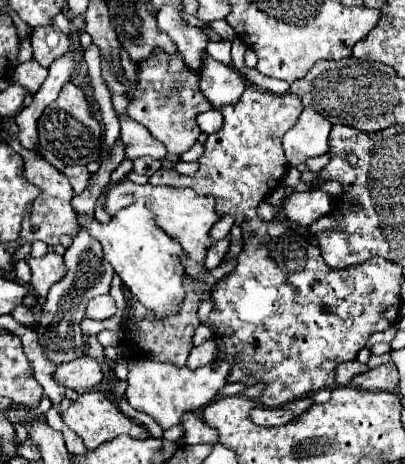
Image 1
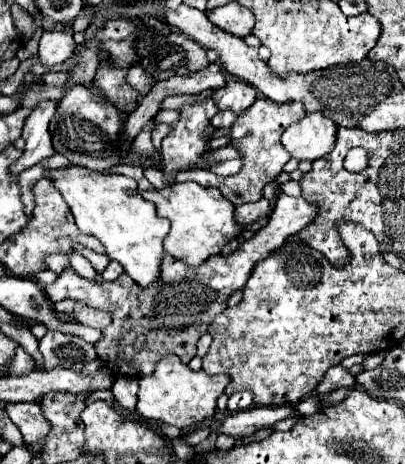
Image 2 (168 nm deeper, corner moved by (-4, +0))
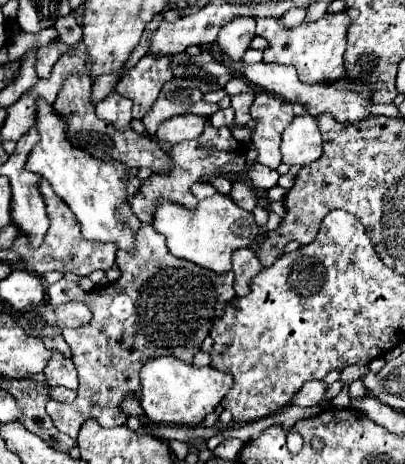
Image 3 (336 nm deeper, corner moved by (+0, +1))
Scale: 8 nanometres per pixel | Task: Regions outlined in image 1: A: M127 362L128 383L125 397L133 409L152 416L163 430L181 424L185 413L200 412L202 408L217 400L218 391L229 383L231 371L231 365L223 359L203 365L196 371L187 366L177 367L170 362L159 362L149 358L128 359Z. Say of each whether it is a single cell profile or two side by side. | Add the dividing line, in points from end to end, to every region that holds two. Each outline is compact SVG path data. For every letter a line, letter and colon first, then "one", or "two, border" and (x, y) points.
A: one

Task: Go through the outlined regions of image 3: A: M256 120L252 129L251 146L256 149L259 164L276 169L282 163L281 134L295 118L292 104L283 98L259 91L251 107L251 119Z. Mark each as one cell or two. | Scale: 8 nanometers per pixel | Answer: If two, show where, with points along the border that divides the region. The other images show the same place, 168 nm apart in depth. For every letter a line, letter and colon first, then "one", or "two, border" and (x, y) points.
A: one

